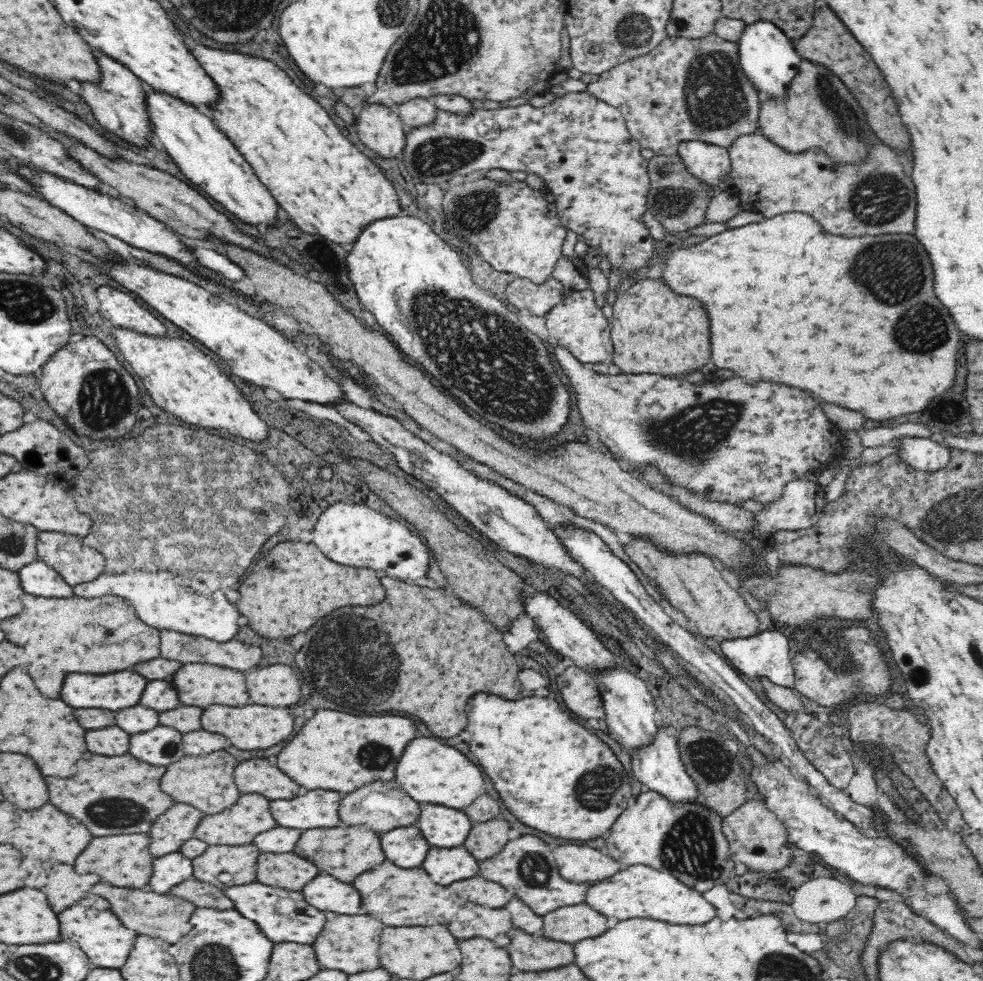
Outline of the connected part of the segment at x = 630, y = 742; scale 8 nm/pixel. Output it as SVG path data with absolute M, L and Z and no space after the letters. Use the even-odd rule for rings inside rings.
M616 665L611 669L592 672L593 678L600 689L600 696L605 710L605 721L609 734L619 736L617 742L623 746L629 754L634 749L639 749L650 744L656 735L661 722L658 717L653 696L640 677L632 671Z

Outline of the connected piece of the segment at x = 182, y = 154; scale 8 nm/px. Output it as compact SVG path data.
M145 86L146 115L156 138L182 174L220 202L240 220L266 227L282 223L277 218L279 204L255 175L251 164L240 154L232 141L219 129L208 114L195 106L152 87Z

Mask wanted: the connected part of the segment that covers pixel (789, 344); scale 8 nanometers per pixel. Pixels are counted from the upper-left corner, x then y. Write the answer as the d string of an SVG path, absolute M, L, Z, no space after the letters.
M790 212L765 219L760 224L750 223L738 228L730 228L708 237L691 248L678 250L668 254L661 263L662 281L678 293L678 295L694 296L704 302L710 316L710 332L712 332L712 362L718 368L732 368L738 376L748 382L760 380L776 380L786 386L796 386L802 390L810 390L824 398L826 402L834 402L848 410L858 410L866 418L888 421L892 416L900 416L906 412L920 412L928 406L934 396L944 394L954 382L958 368L958 348L960 348L960 330L956 328L952 316L934 296L932 284L932 264L924 246L918 242L914 234L862 236L862 238L842 238L826 234L820 224L816 224L810 215L801 212Z

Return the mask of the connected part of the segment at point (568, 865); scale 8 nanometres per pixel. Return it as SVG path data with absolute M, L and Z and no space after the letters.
M564 844L551 851L564 880L590 884L590 880L604 880L620 869L619 862L604 854L604 849Z

